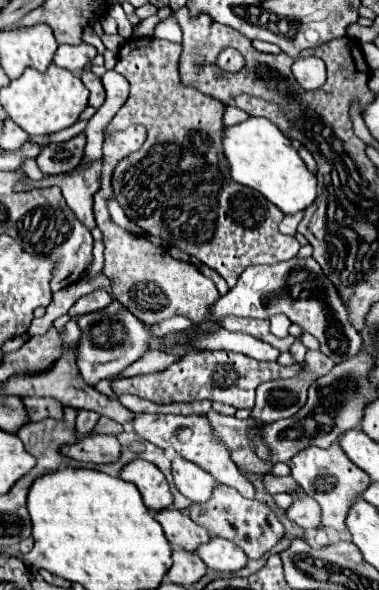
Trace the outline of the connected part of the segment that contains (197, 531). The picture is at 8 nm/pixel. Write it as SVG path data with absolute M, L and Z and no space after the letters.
M165 509L165 513L153 513L153 517L161 523L165 537L175 549L195 553L199 545L211 539L201 525L197 525L195 521L191 521L187 513L181 513L177 509Z

